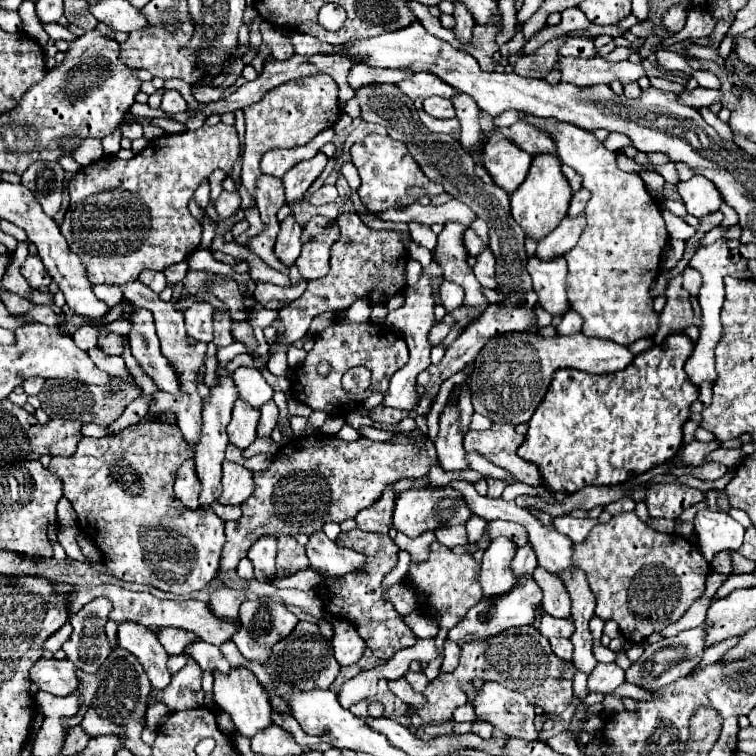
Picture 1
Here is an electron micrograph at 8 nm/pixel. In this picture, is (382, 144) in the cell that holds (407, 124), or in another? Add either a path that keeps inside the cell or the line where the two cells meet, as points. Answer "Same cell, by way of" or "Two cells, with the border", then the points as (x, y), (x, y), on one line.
Two cells, with the border (388, 134), (389, 137), (402, 141), (407, 145), (413, 159), (418, 163), (418, 168), (421, 168), (421, 171), (428, 178)

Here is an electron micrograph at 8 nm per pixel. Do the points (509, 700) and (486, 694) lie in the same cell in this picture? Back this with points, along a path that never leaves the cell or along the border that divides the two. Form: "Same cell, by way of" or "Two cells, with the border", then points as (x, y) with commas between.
Same cell, by way of (497, 697)

